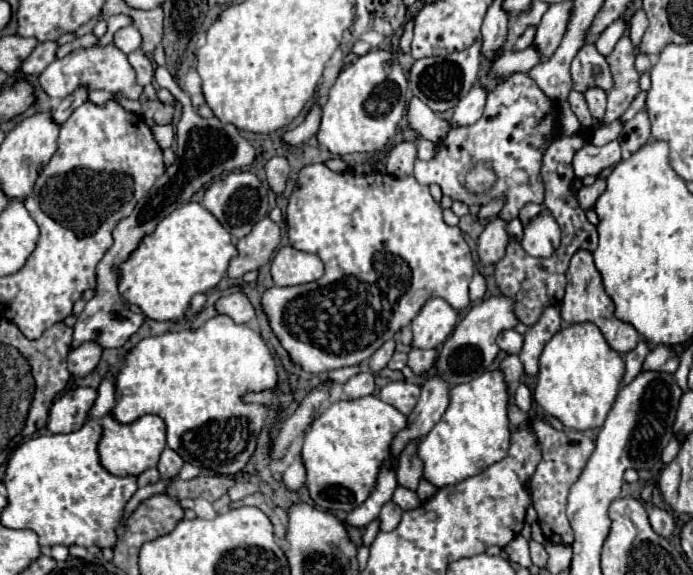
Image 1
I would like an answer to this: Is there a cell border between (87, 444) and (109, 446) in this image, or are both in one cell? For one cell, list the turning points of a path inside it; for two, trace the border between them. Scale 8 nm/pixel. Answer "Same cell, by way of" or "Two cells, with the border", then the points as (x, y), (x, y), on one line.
Two cells, with the border (99, 420), (100, 425), (103, 427), (103, 435), (98, 445), (98, 453), (103, 468), (113, 474), (113, 476), (137, 477)

